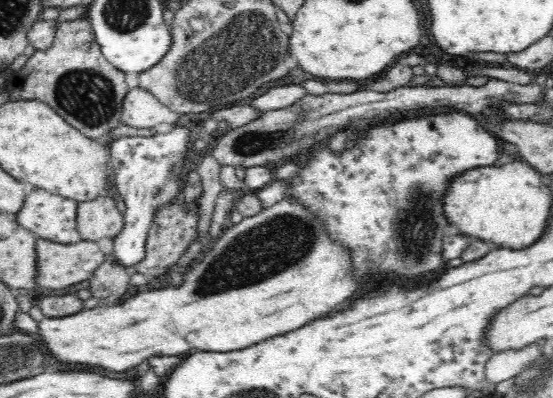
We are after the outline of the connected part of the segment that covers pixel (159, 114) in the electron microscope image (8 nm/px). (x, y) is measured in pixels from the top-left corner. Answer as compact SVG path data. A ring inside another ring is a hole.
M136 87L128 89L122 103L121 121L128 127L148 129L159 123L172 123L176 126L180 114L160 103L149 91Z

